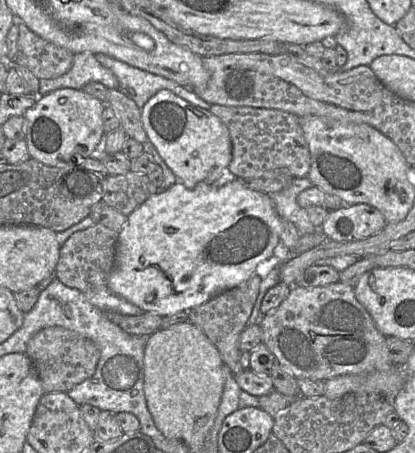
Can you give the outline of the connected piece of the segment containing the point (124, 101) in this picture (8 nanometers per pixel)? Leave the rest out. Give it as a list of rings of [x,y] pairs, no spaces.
[[[119,89],[108,90],[107,104],[112,107],[120,120],[120,128],[132,138],[143,145],[149,140],[141,120],[141,108]]]

